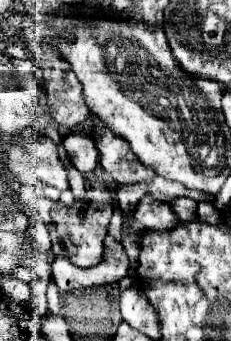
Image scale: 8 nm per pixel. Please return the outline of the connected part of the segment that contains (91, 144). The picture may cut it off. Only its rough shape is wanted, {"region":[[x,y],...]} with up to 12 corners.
{"region":[[72,131],[64,149],[82,173],[98,167],[98,147],[90,131]]}

